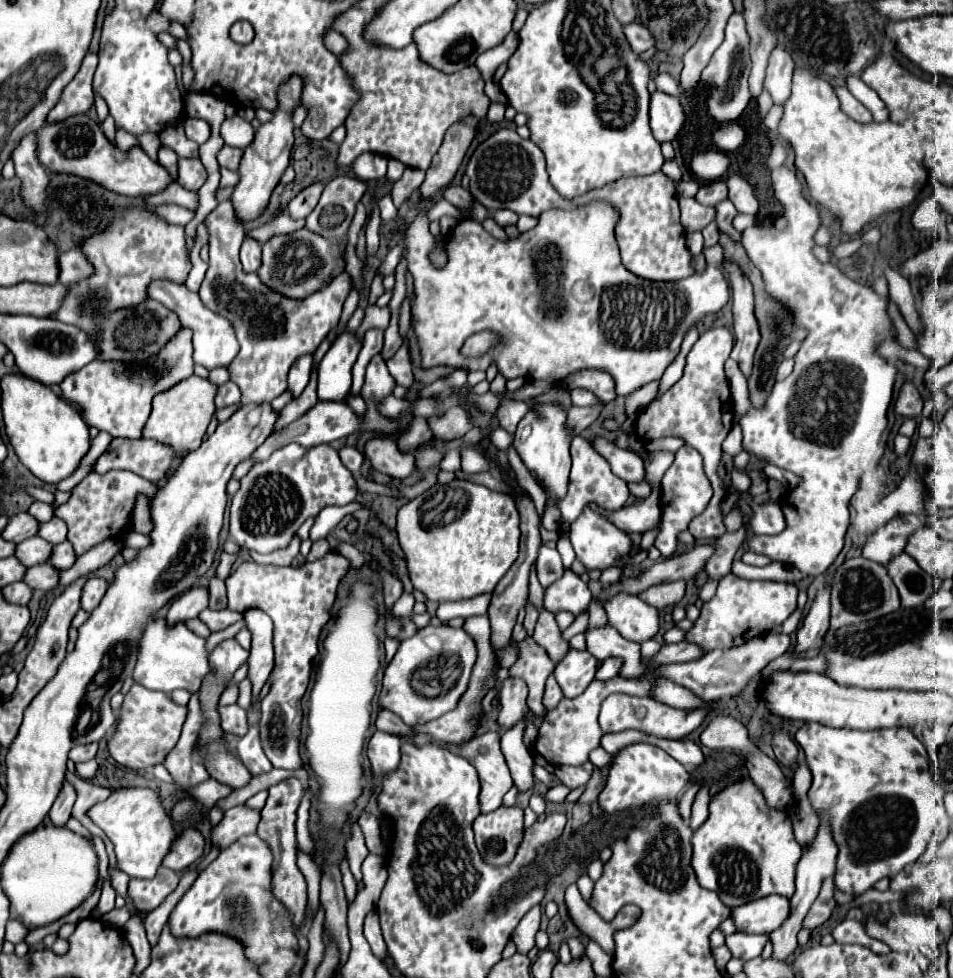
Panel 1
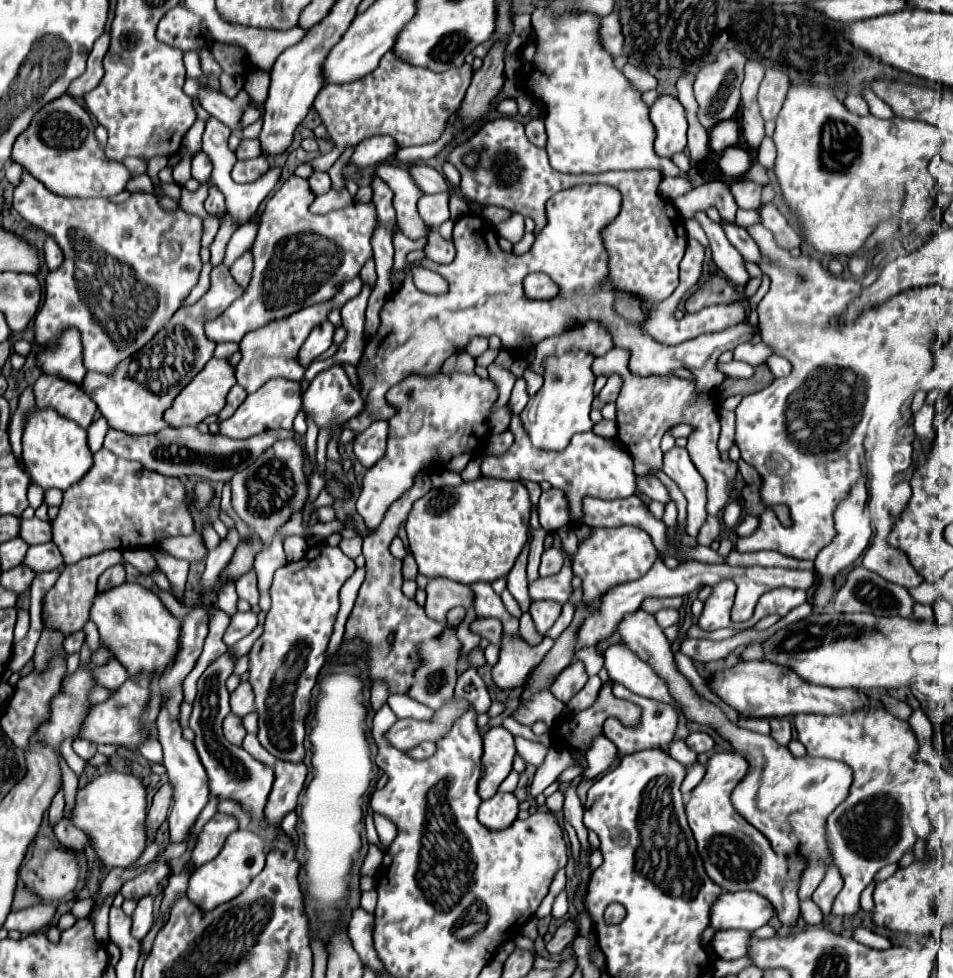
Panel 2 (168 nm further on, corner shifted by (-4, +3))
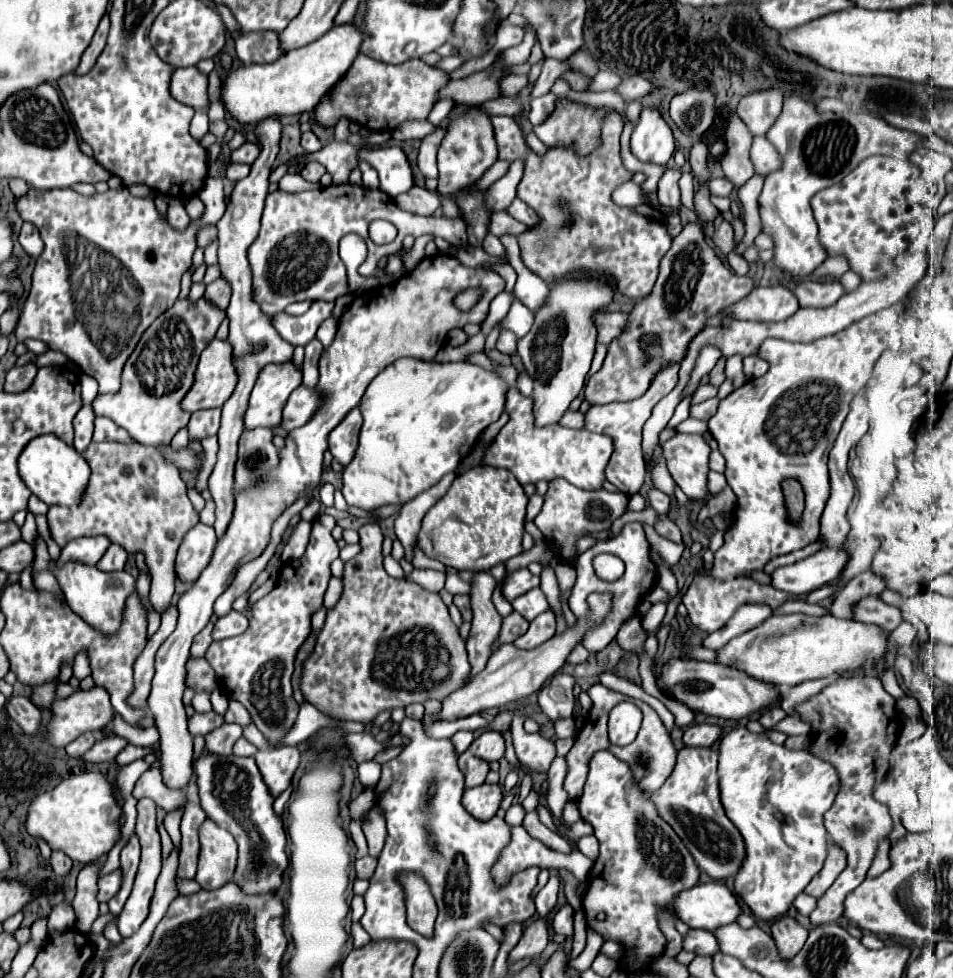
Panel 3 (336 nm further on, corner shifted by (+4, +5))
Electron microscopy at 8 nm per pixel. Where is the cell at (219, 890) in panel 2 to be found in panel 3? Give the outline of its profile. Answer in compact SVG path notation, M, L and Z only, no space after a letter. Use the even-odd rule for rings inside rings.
M205 820L199 828L201 852L195 882L203 890L215 890L231 882L237 864L235 838L217 826L213 820Z

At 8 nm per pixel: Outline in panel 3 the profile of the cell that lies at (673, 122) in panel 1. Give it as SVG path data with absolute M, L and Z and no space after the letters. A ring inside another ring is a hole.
M643 108L641 118L631 134L631 152L641 162L665 166L675 152L675 138L669 124L657 108Z

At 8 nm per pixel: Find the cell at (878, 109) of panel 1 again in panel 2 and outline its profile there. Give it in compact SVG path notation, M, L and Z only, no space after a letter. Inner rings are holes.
M867 90L867 94L863 94L863 98L865 98L865 102L869 104L873 116L877 116L877 118L887 118L887 120L895 116L893 110L891 110L891 108L881 100L881 98L877 98L873 90Z

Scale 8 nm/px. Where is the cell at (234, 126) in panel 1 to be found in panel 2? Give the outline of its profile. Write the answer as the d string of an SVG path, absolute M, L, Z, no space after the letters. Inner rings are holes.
M187 78L183 92L197 100L201 104L203 110L207 110L213 118L221 120L225 126L229 126L233 132L241 132L241 114L243 114L243 106L249 104L249 96L245 90L239 92L237 98L227 98L223 96L219 90L211 90L199 84L199 80L195 78Z

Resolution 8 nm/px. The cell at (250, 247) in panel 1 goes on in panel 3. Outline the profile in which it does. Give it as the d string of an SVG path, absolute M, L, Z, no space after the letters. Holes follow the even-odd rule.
M221 276L221 278L217 278L215 282L211 282L211 284L207 286L205 296L207 296L209 300L213 300L221 310L225 310L227 304L229 304L229 298L231 298L231 286L229 286L227 280L223 280L223 276Z

